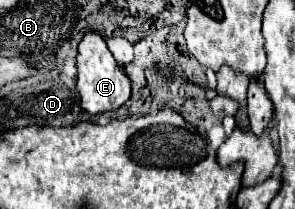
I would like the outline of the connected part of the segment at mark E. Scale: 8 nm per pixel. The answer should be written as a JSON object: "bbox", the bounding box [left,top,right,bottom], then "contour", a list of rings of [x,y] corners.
{"bbox":[76,32,130,114],"contour":[[[86,32],[76,56],[76,88],[80,94],[80,108],[88,114],[102,114],[108,110],[118,110],[130,98],[130,80],[124,74],[124,68],[118,66],[114,56],[110,54],[106,40],[100,34]]]}

